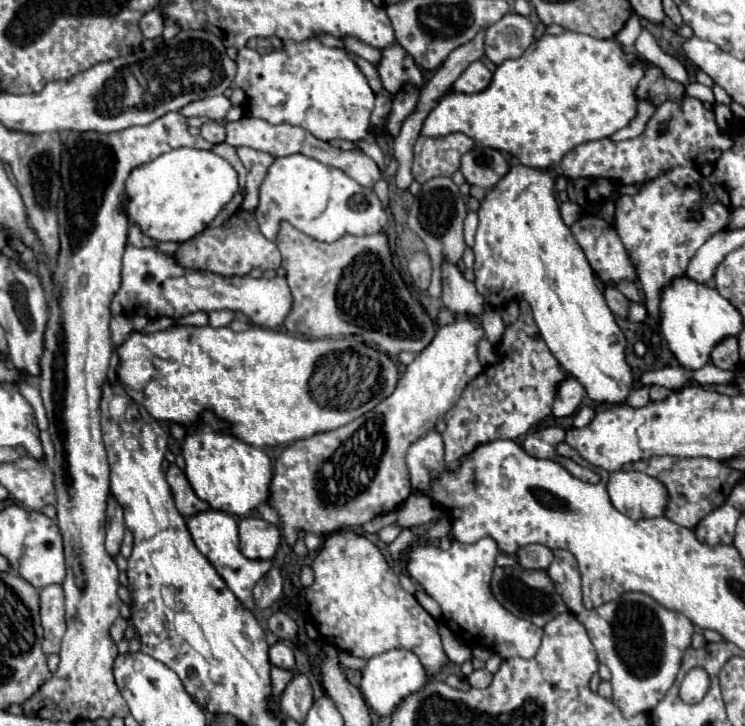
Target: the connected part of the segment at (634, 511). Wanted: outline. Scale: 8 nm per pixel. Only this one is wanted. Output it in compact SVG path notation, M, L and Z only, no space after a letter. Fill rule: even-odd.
M615 471L609 477L607 491L615 509L631 519L661 517L667 509L667 489L645 473Z

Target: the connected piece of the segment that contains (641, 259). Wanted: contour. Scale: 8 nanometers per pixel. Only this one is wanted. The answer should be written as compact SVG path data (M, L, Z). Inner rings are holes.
M675 167L653 183L645 185L637 195L621 195L615 201L615 229L635 261L639 281L645 291L645 307L651 323L659 323L661 291L673 279L683 277L687 263L695 251L715 233L729 225L729 209L723 203L707 203L701 193L701 173L691 167ZM693 211L701 217L695 219Z

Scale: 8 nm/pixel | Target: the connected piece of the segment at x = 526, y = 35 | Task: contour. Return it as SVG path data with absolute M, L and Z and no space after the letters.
M507 13L501 21L485 31L485 55L495 65L501 65L507 59L521 57L533 43L533 33L535 25L527 17L519 13Z

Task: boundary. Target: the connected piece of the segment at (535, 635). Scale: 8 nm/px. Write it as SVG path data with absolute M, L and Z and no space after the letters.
M483 537L473 545L453 541L449 549L433 545L413 545L407 553L409 575L441 605L445 625L467 645L467 647L489 647L497 651L501 659L523 657L531 659L543 637L543 629L515 617L511 611L503 609L491 593L491 575L495 569L495 557L499 549L491 537Z

